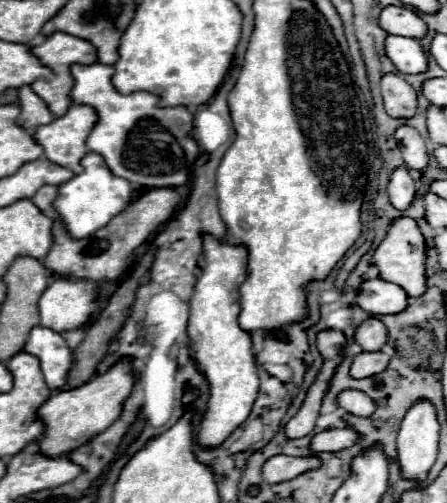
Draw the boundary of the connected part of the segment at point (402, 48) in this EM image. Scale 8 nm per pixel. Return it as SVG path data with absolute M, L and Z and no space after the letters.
M388 36L386 38L386 56L394 62L402 74L422 74L428 70L428 58L418 40Z

